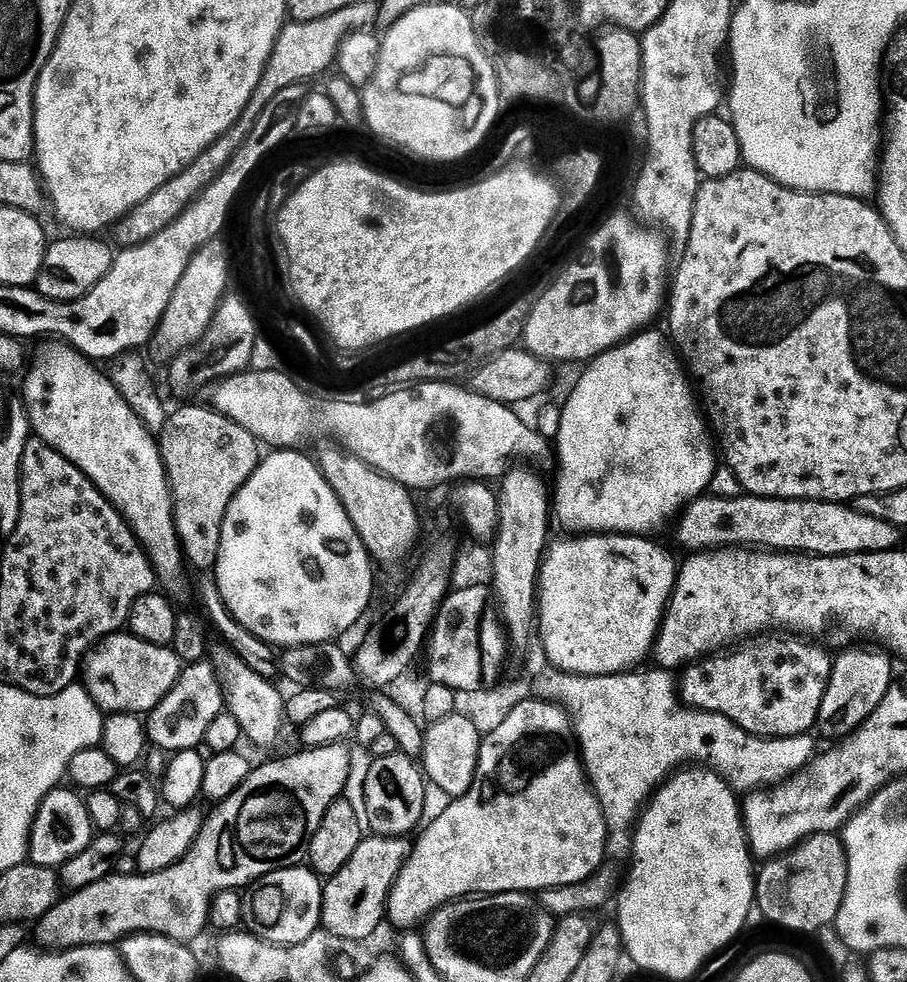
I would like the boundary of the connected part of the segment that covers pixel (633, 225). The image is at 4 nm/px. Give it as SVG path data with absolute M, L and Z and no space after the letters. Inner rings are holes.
M618 212L607 219L605 217L594 229L584 250L566 269L557 273L540 300L535 302L527 320L523 345L535 356L549 362L555 360L593 361L602 353L617 347L620 343L649 327L652 320L660 314L660 298L664 288L664 266L666 266L666 248L664 237L667 233L661 229L646 228L624 212ZM596 252L610 252L610 260L596 258Z

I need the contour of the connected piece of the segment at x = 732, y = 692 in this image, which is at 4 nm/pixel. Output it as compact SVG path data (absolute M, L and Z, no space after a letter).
M753 638L727 654L705 658L688 670L684 680L682 678L683 691L688 691L692 696L700 696L699 707L703 711L731 716L734 723L743 726L753 736L797 736L803 732L812 732L817 727L819 708L829 684L832 683L834 656L827 647L804 638L797 638L795 642L758 642Z

